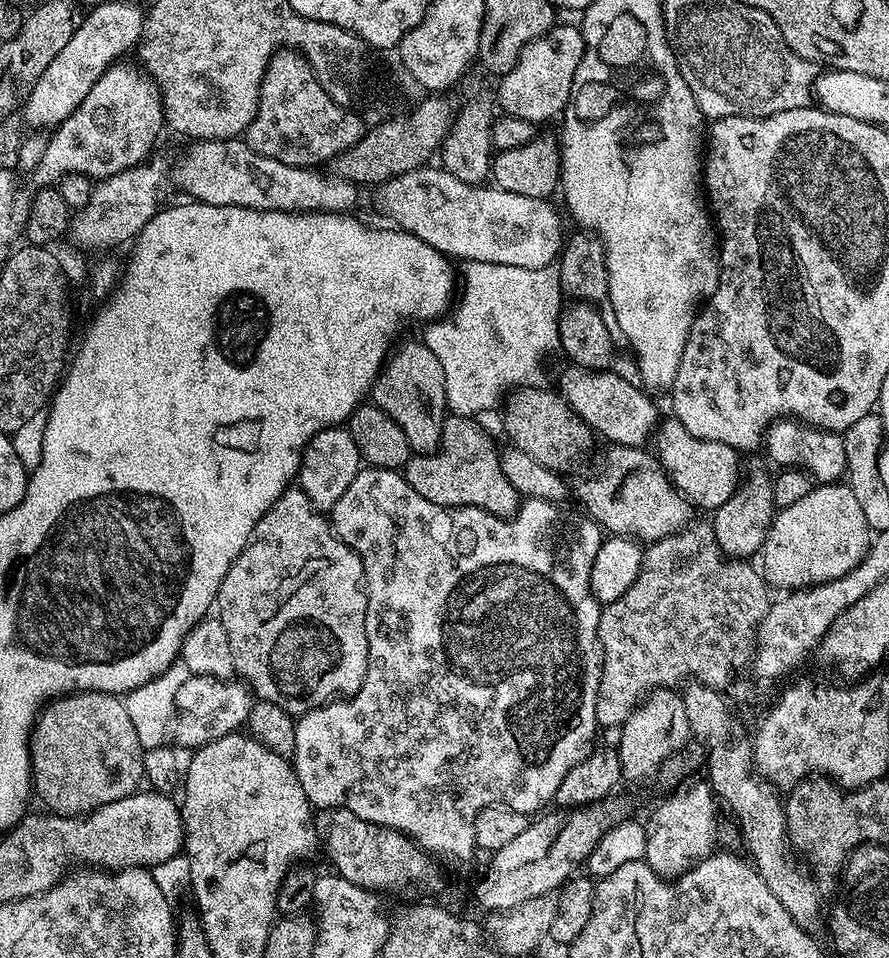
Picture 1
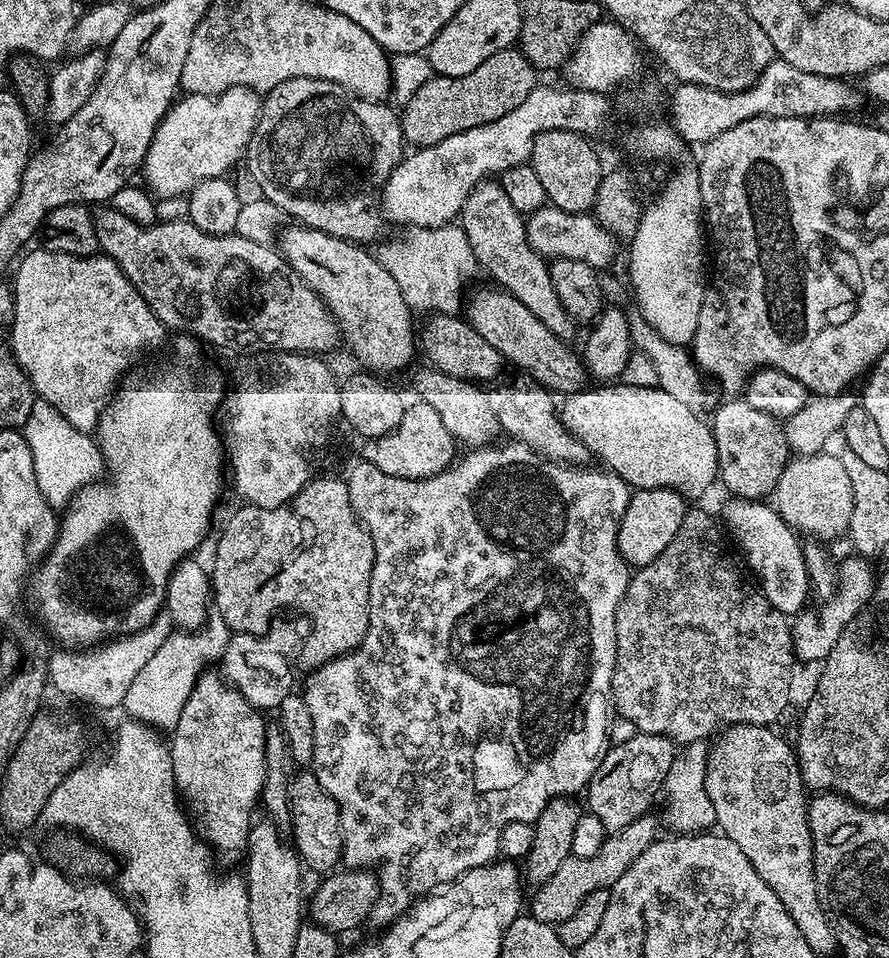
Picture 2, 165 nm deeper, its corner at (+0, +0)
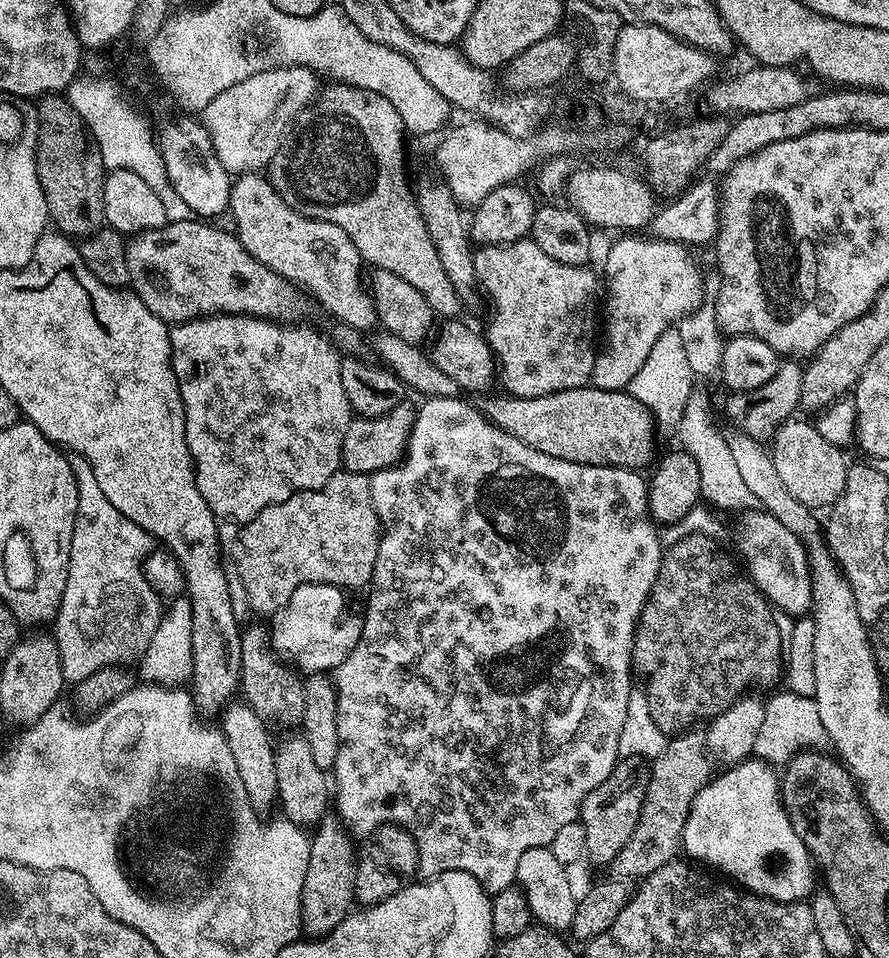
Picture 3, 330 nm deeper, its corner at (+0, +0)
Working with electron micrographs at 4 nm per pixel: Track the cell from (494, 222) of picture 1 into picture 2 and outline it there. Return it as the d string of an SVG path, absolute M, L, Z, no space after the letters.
M545 206L527 217L525 228L531 248L546 260L580 261L591 268L604 270L610 266L609 263L613 260L618 247L615 237L601 227L589 213L568 212Z

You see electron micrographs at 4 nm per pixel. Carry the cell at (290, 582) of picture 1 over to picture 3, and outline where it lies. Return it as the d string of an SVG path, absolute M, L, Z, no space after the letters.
M341 470L320 488L296 492L286 498L286 502L266 506L266 510L259 512L239 529L238 575L248 595L251 611L279 613L286 602L290 602L290 594L294 594L294 590L303 584L333 584L341 590L367 589L372 582L381 535L380 519L374 510L368 489L368 476L363 472Z

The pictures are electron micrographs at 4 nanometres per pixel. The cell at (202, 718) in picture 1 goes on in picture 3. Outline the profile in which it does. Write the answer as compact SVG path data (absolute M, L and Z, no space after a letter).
M303 584L290 594L290 602L281 608L276 620L270 624L273 652L287 658L301 673L331 673L339 664L346 662L350 650L360 641L360 624L352 616L336 620L344 612L345 593L333 584Z

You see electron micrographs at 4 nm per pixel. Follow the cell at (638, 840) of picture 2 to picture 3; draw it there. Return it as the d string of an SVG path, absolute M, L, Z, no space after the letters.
M685 730L669 739L662 754L651 761L642 814L634 826L634 834L630 834L626 846L618 850L618 858L614 858L610 865L613 877L636 882L677 859L682 848L690 806L714 775L711 758L713 759L705 737L700 732L696 733L696 730Z

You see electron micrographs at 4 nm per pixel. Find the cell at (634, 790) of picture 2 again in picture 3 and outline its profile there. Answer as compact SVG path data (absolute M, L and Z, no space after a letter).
M625 756L617 759L614 770L602 782L602 786L594 786L580 807L580 824L586 830L586 856L596 864L610 866L614 858L618 858L618 850L626 846L630 834L634 834L634 826L642 814L642 806L648 789L648 773L650 764L642 756Z

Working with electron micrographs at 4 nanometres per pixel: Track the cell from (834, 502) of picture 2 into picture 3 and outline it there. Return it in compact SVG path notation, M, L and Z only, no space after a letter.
M789 418L778 426L772 435L770 451L774 467L782 477L786 490L798 498L807 508L820 510L820 507L835 504L846 486L846 474L850 467L849 461L844 461L845 453L838 446L826 442L822 434L818 434L815 423Z

